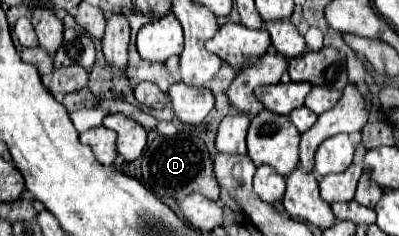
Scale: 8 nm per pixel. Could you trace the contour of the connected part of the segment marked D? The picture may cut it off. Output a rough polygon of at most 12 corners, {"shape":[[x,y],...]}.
{"shape":[[193,134],[155,138],[141,160],[159,198],[219,200],[207,146]]}

